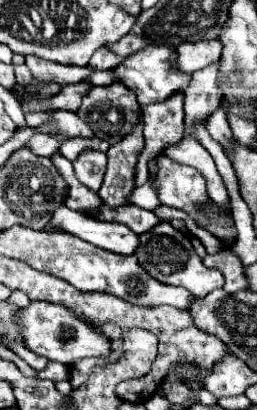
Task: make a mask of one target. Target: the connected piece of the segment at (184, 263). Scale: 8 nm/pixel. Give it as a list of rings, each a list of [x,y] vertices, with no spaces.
[[[159,226],[151,228],[149,232],[139,234],[139,246],[135,250],[135,256],[149,276],[161,280],[163,284],[187,288],[193,296],[207,296],[211,290],[223,286],[221,272],[217,272],[215,268],[207,268],[193,252],[189,238],[183,234],[159,234]]]

